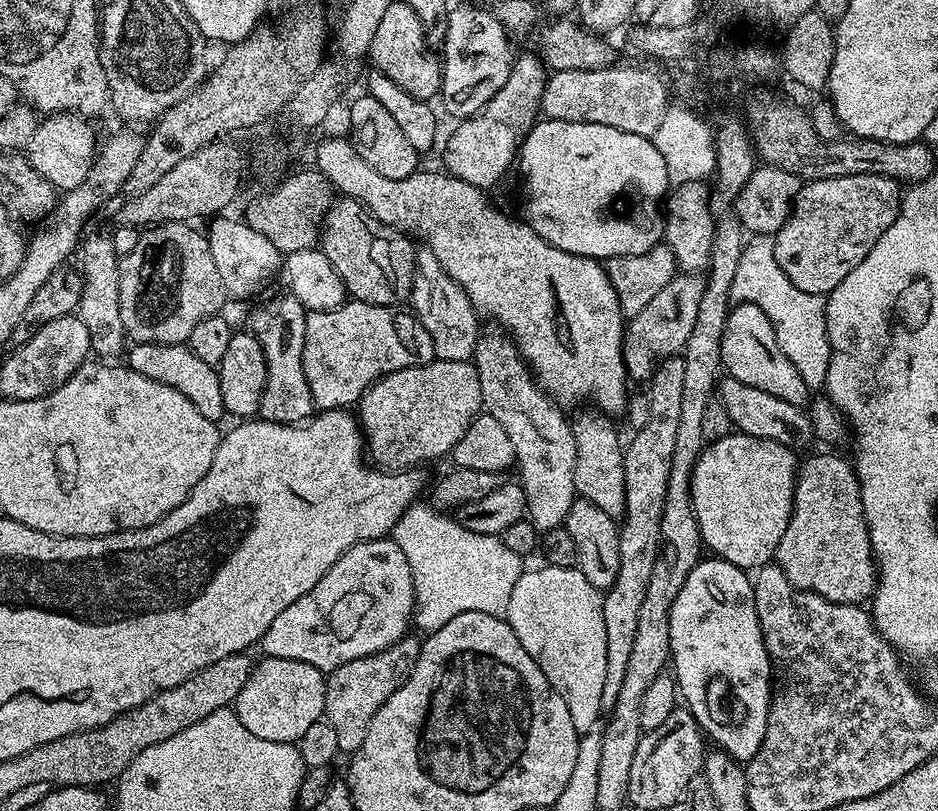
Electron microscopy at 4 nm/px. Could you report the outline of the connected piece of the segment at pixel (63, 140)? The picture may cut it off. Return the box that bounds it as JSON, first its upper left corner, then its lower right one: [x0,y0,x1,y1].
[26,112,98,190]

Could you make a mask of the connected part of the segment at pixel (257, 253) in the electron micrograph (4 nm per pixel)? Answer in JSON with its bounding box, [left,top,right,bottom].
[207,214,283,298]

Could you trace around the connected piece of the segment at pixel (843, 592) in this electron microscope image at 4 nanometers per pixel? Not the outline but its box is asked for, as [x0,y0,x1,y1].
[774,456,878,605]

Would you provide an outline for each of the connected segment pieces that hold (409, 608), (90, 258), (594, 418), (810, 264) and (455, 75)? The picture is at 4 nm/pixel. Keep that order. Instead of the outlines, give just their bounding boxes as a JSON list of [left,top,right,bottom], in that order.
[[260,537,414,674],[78,218,126,362],[571,410,626,518],[774,172,902,296],[442,8,514,118]]

